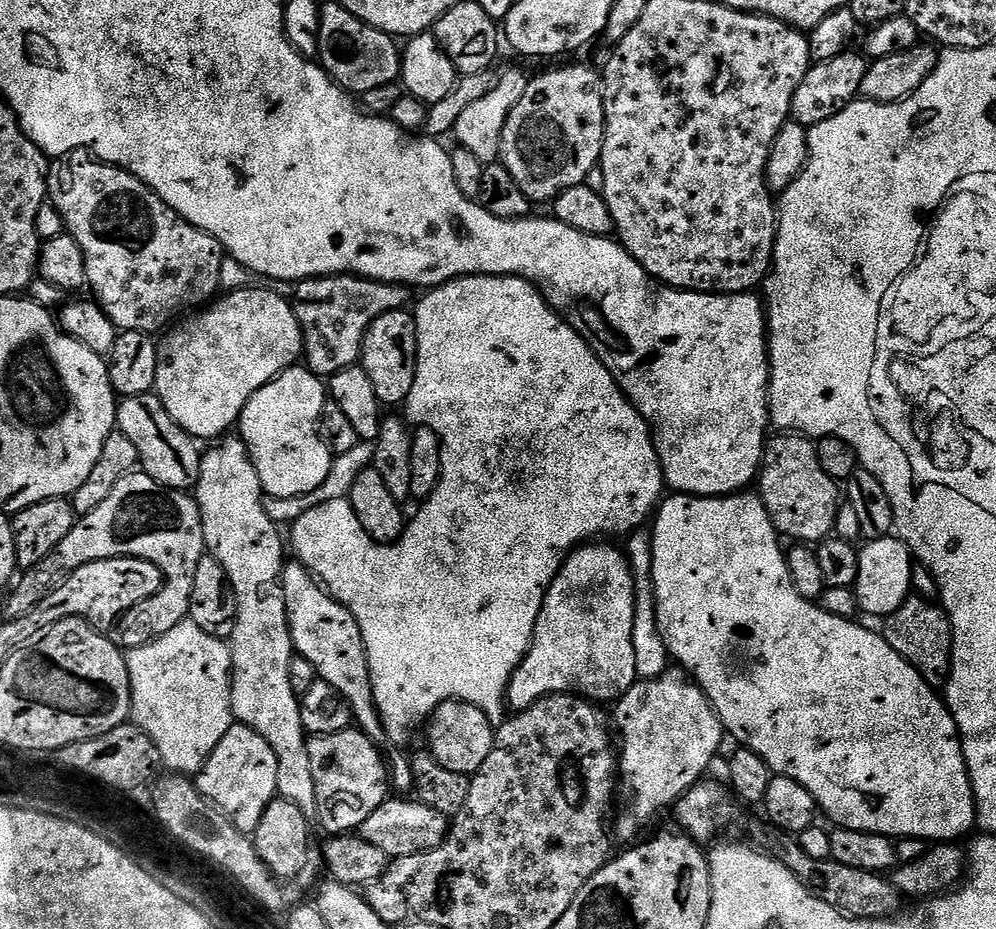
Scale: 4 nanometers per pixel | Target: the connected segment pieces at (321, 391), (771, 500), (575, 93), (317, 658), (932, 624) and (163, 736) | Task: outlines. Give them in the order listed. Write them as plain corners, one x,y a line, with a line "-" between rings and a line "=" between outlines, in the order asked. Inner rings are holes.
304,366
287,368
246,402
238,421
238,436
248,448
260,485
271,499
308,495
330,474
334,453
325,446
318,427
325,403
325,381
=
776,434
773,440
771,437
764,446
759,484
759,495
776,523
777,532
793,536
791,539
796,542
819,542
833,535
842,492
836,489
837,481
824,468
820,449
809,437
803,434
=
568,64
565,68
552,68
541,76
533,75
526,86
526,94
518,106
510,110
506,126
502,130
500,160
506,170
522,186
522,194
533,202
555,201
558,194
570,190
570,186
585,183
587,174
599,165
604,145
604,81
601,73
584,64
=
299,562
285,563
284,572
280,575
280,585
284,591
293,649
302,658
306,658
310,666
314,666
319,679
330,682
347,698
359,731
373,738
379,737
382,721
372,693
362,630
354,614
350,614
345,604
339,604
328,593
328,589
=
909,598
894,615
887,617
888,641
930,682
943,681
952,671
952,623
939,603
=
191,622
174,626
148,644
138,646
126,656
132,687
132,715
136,727
154,742
163,767
196,774
214,754
214,746
222,742
226,730
234,723
232,715
232,650
221,637
212,636

